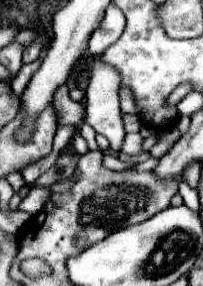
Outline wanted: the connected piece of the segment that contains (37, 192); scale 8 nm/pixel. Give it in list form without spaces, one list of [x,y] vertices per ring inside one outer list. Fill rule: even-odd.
[[[31,186],[29,194],[22,199],[18,209],[29,214],[37,214],[43,210],[43,204],[47,202],[47,188],[45,186]]]

